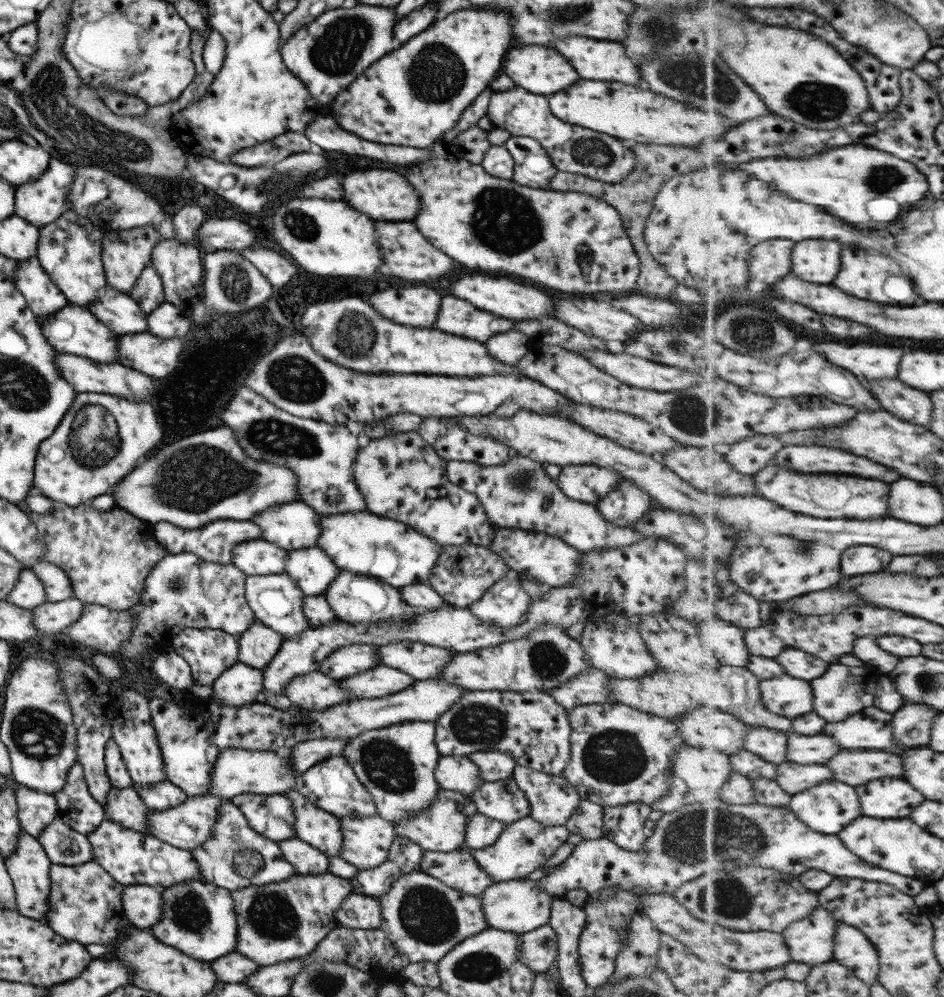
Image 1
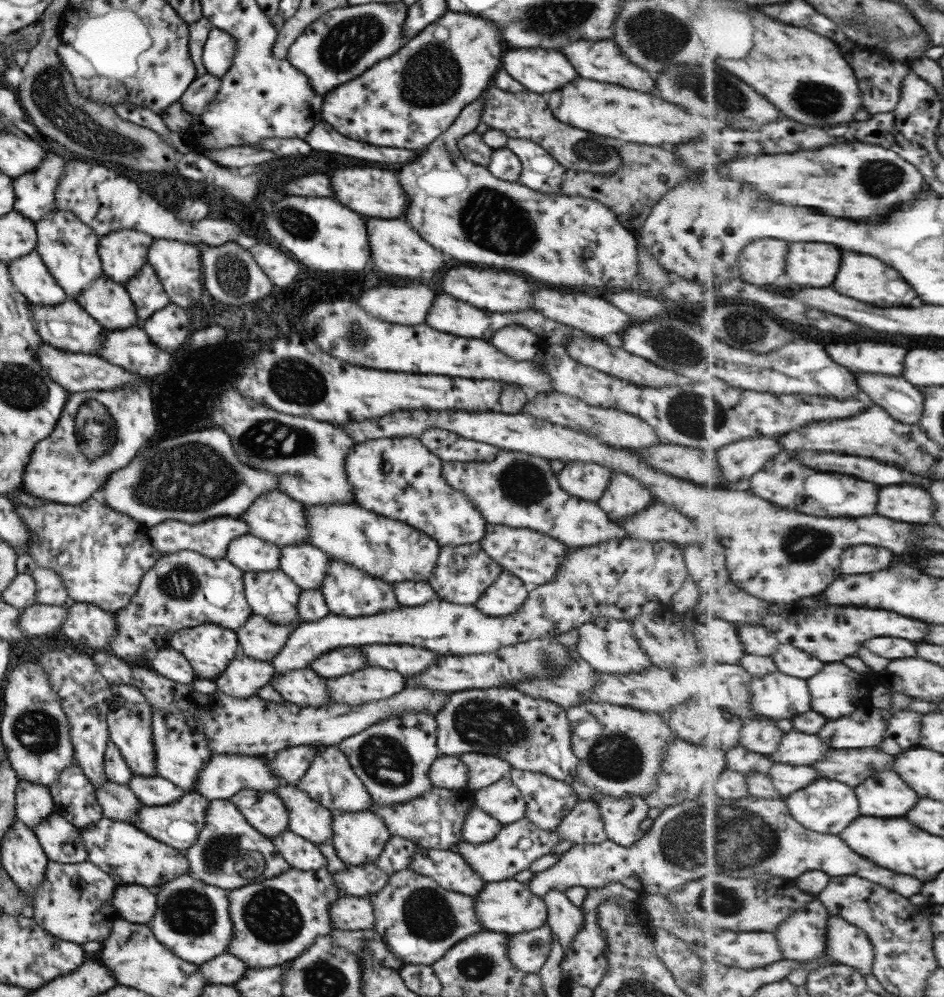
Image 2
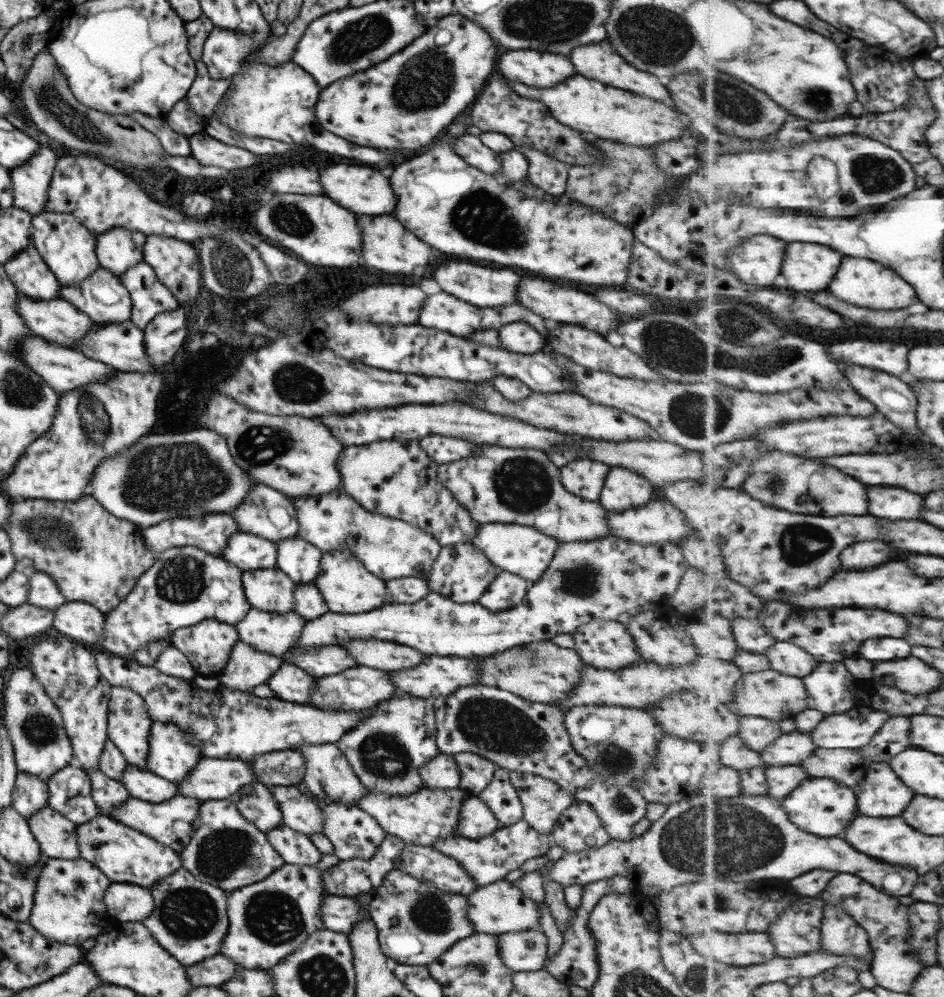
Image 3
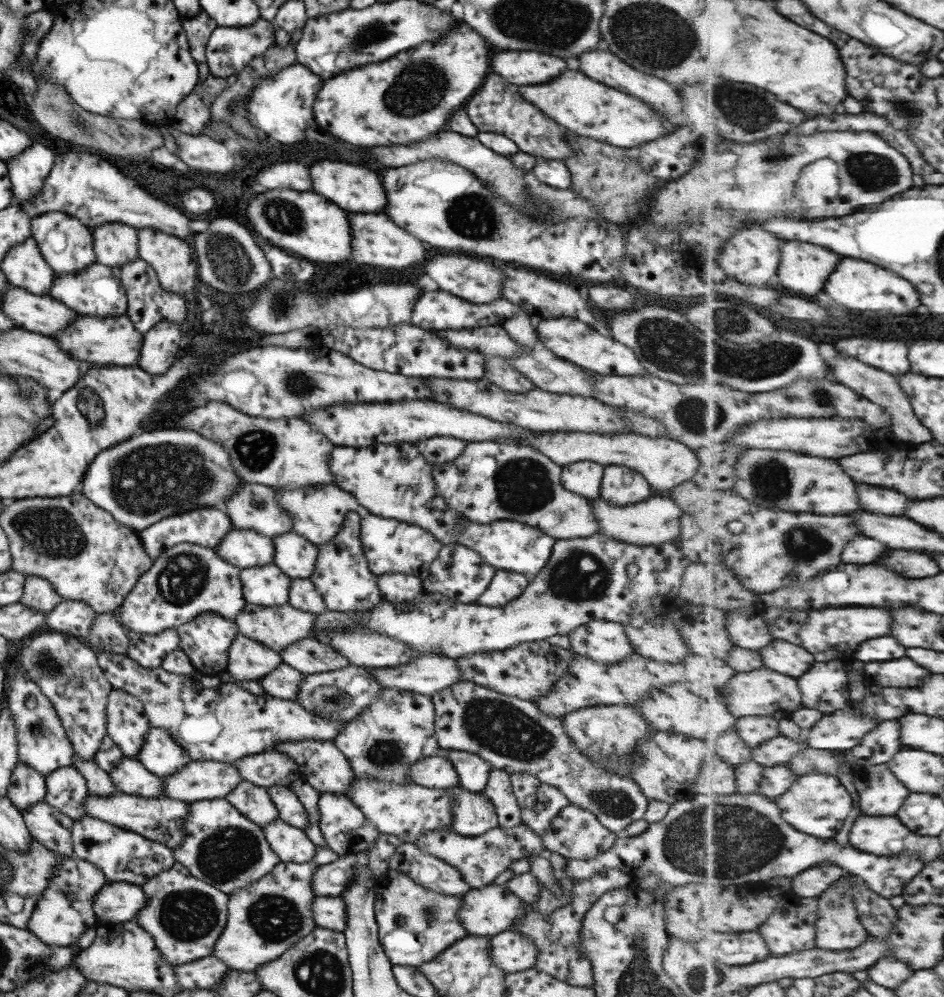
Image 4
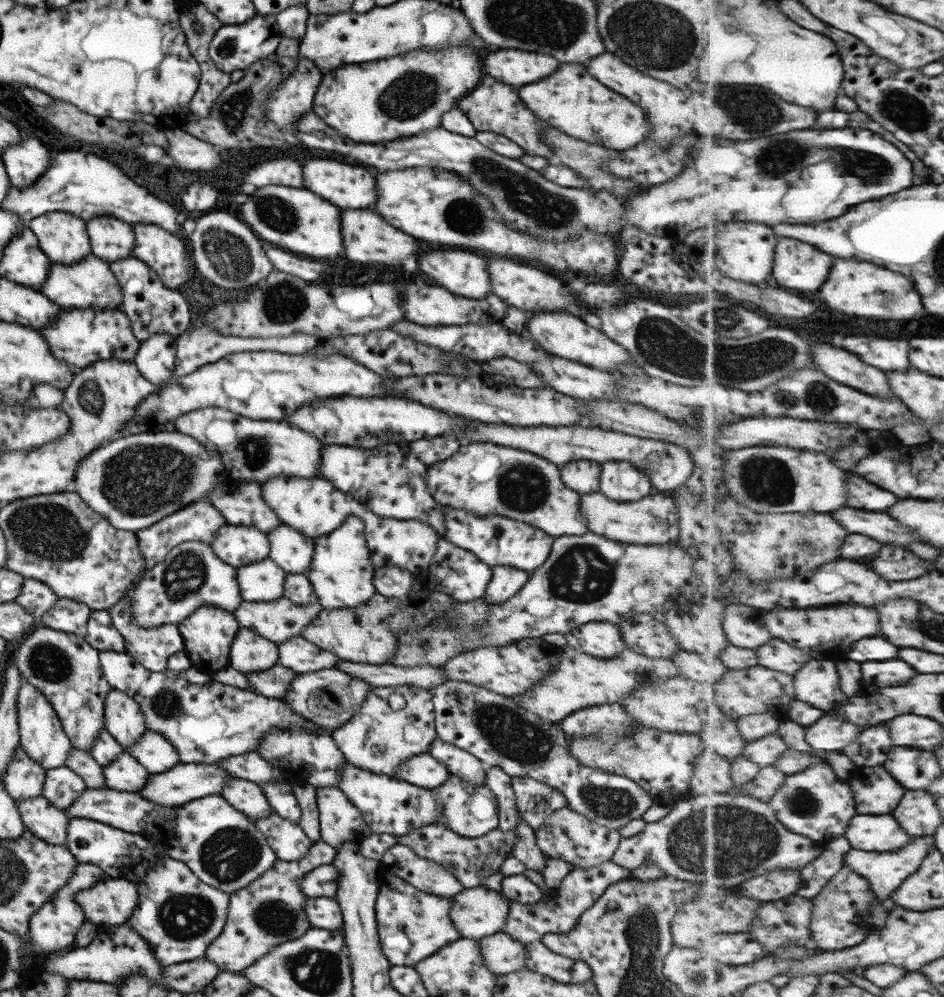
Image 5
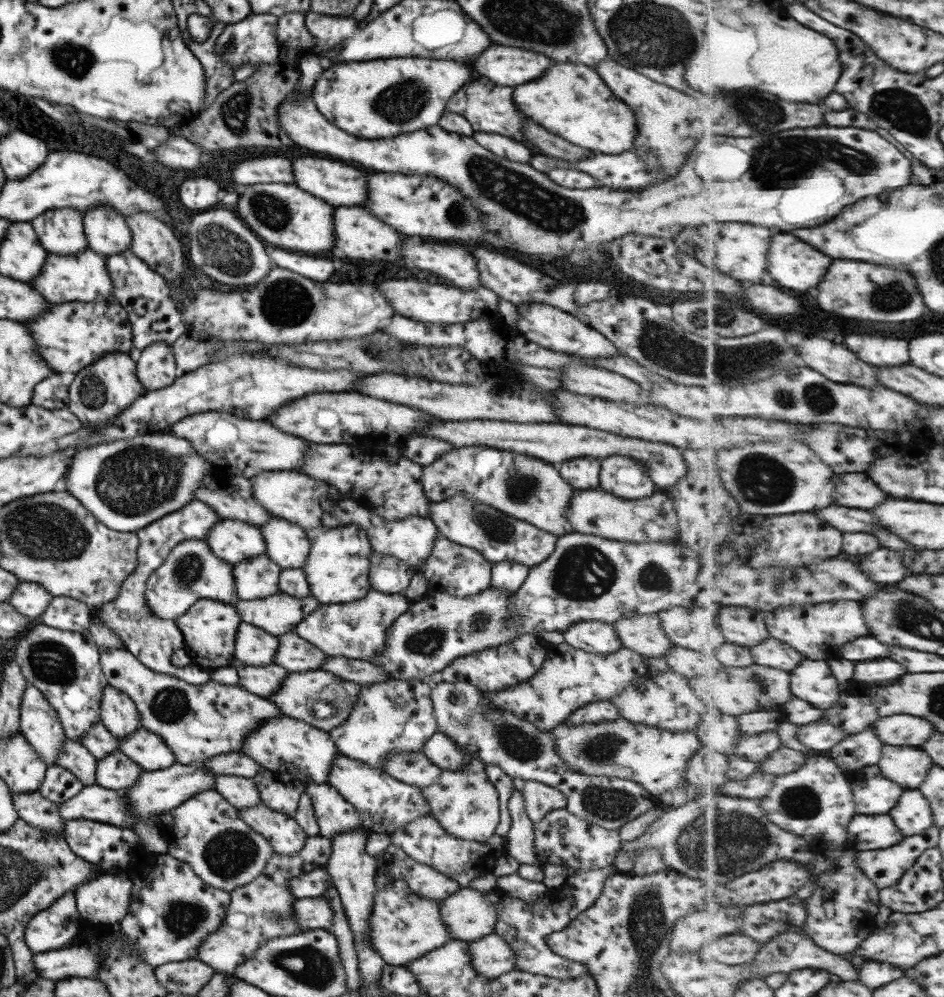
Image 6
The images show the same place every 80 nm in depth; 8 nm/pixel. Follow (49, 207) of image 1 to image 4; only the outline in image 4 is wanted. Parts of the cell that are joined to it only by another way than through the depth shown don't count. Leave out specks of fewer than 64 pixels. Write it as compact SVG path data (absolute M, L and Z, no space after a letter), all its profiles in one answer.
M33 142L19 154L6 160L12 196L15 202L24 203L38 195L44 178L53 166L54 155L49 148Z

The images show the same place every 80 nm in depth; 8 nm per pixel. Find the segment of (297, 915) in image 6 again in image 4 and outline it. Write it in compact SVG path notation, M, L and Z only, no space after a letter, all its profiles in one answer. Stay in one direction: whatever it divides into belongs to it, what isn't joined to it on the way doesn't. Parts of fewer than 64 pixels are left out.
M317 896L311 904L312 921L319 928L343 932L346 927L345 903L339 897Z

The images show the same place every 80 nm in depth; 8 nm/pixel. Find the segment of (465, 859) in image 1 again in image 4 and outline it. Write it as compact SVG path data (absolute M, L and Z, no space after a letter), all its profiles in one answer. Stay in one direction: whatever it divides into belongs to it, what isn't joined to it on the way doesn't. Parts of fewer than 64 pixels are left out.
M413 843L397 845L388 856L387 866L387 870L400 872L423 888L446 896L461 896L471 890L454 866L419 850Z

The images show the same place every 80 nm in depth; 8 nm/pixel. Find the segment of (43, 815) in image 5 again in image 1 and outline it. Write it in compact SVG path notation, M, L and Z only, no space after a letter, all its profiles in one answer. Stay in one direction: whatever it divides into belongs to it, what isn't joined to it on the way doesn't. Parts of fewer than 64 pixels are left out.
M58 817L49 826L45 826L43 832L39 832L37 843L43 847L45 856L49 862L60 865L76 865L92 860L91 845L85 835L73 832L69 826L65 826Z

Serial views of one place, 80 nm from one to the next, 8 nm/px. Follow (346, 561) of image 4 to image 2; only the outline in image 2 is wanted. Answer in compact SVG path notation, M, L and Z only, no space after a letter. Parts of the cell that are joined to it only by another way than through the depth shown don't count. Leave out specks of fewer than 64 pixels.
M329 559L328 571L319 589L329 612L339 616L369 616L401 607L394 597L392 585L337 560Z

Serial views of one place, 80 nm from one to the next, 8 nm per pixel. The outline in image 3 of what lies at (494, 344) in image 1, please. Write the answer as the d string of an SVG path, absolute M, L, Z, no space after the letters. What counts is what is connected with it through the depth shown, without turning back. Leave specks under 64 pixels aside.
M513 322L501 326L497 332L499 332L499 346L504 351L531 356L535 352L546 349L545 338L525 322Z

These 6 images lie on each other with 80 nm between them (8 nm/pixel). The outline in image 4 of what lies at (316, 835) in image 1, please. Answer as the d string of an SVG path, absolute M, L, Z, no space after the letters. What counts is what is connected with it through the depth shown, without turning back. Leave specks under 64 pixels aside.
M286 786L267 787L267 795L278 812L278 819L289 826L305 830L307 815L291 789Z

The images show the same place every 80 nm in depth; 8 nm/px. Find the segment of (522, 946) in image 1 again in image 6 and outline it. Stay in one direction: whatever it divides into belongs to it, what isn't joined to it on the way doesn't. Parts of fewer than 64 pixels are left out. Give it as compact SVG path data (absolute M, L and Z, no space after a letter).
M495 933L469 941L468 955L472 969L485 978L497 978L515 969L512 948Z

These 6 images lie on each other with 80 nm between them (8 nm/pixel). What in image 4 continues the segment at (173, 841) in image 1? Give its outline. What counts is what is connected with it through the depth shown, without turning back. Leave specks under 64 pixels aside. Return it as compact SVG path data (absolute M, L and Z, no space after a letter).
M126 793L113 794L110 798L99 798L99 796L87 796L85 798L84 814L111 825L135 832L137 835L143 836L149 841L156 841L164 844L170 849L179 846L181 840L181 829L185 828L185 820L187 820L189 804L171 800L169 798L143 798L136 795Z

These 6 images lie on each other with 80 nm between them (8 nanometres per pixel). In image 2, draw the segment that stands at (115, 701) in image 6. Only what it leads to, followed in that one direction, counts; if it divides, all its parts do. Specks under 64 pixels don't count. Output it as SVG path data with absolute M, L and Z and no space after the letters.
M110 685L110 691L112 701L106 712L108 740L117 747L133 776L143 776L143 778L156 776L150 727L152 715L150 704L145 700L142 692L131 685Z

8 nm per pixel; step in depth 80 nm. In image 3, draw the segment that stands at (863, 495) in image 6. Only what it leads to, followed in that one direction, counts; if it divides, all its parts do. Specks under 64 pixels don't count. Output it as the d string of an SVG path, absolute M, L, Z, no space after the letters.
M871 488L869 508L875 516L891 520L917 520L921 516L925 497L903 488Z

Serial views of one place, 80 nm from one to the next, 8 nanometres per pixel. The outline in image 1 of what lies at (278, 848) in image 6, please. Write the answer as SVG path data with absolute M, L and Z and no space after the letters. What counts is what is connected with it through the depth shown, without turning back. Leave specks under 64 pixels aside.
M295 838L277 842L282 857L294 868L296 874L324 873L328 867L327 855L310 844Z

